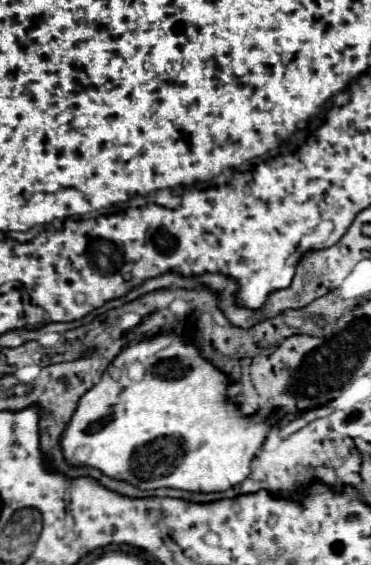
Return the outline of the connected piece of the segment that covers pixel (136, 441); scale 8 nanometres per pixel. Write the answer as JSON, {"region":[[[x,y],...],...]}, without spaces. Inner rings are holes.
{"region":[[[159,333],[155,337],[135,341],[135,343],[127,345],[117,359],[113,359],[113,363],[107,367],[107,371],[103,373],[103,377],[99,379],[99,383],[93,385],[83,395],[83,399],[79,399],[77,409],[75,409],[75,413],[71,417],[71,423],[65,427],[63,439],[59,441],[59,445],[63,449],[63,455],[67,459],[67,463],[73,465],[73,467],[93,467],[93,469],[99,469],[107,477],[131,483],[137,489],[167,487],[167,489],[181,489],[181,491],[189,491],[189,493],[223,493],[223,491],[231,489],[233,485],[241,483],[249,475],[249,463],[251,463],[251,459],[255,457],[255,453],[259,451],[259,447],[267,439],[271,427],[275,425],[275,417],[271,413],[265,415],[261,421],[253,419],[251,415],[243,415],[241,407],[235,405],[227,397],[227,383],[229,381],[227,381],[227,377],[221,371],[217,371],[209,361],[205,361],[205,359],[199,357],[197,347],[185,345],[185,333]]]}

